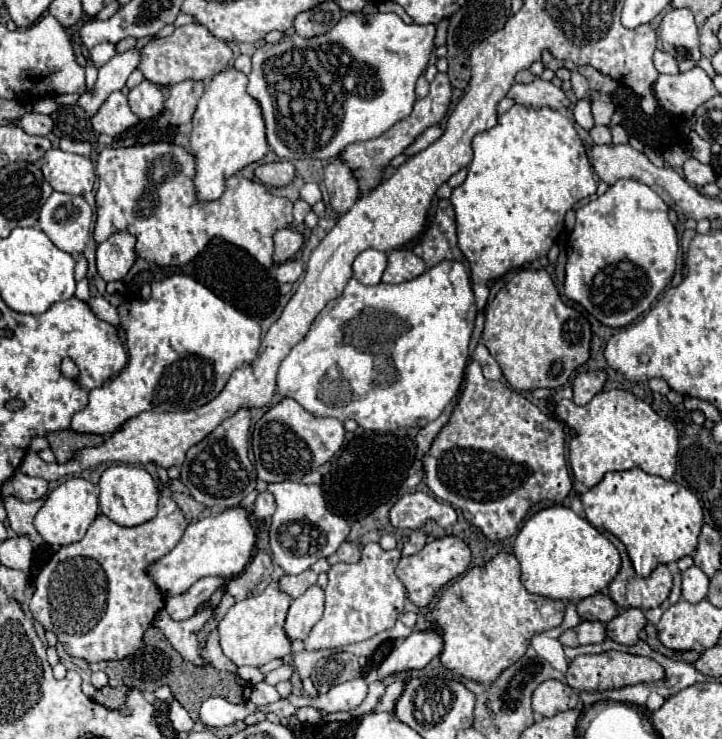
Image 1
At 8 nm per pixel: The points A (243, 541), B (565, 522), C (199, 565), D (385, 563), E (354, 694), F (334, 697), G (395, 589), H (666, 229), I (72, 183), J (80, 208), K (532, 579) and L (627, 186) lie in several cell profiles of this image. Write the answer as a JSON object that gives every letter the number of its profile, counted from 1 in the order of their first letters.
{"A":1,"B":2,"C":1,"D":3,"E":4,"F":4,"G":3,"H":5,"I":6,"J":7,"K":2,"L":5}

